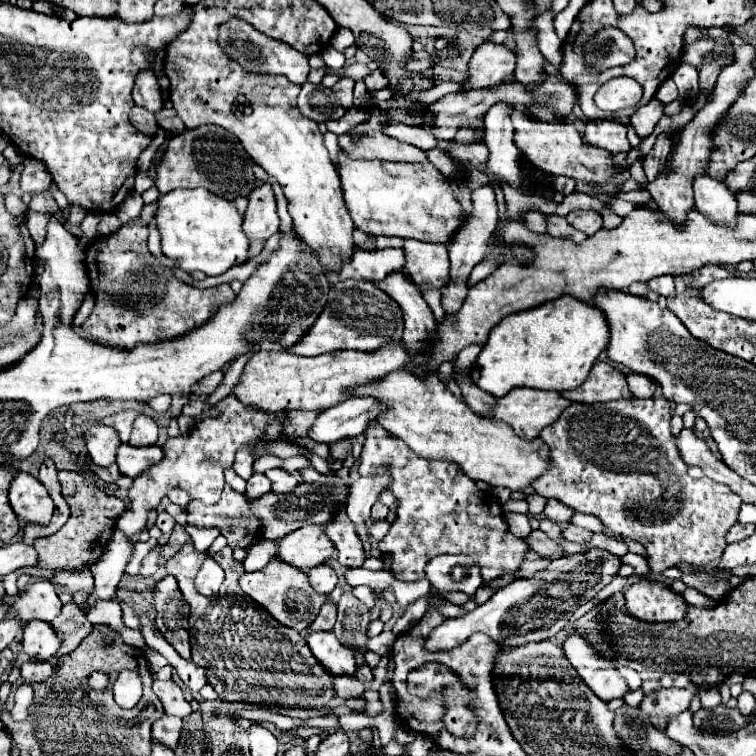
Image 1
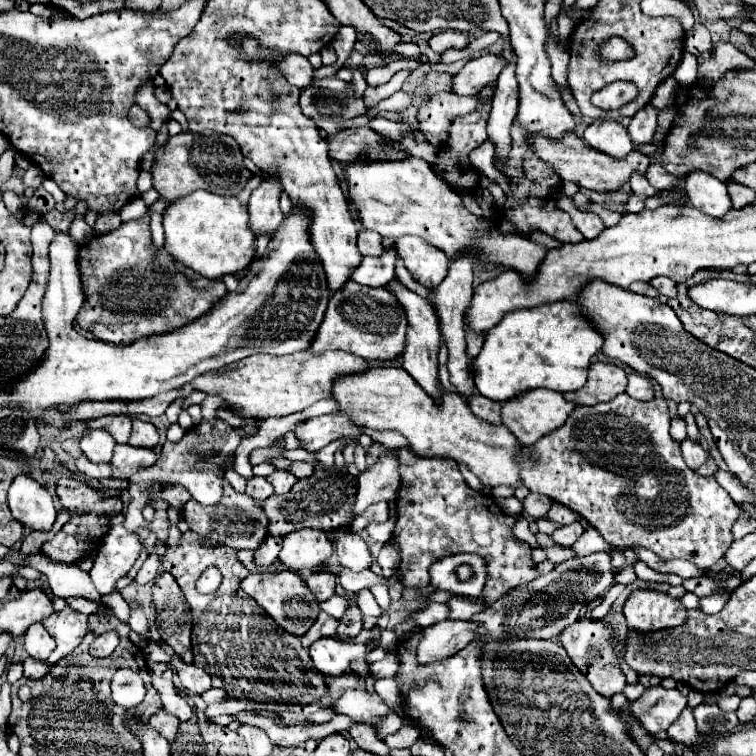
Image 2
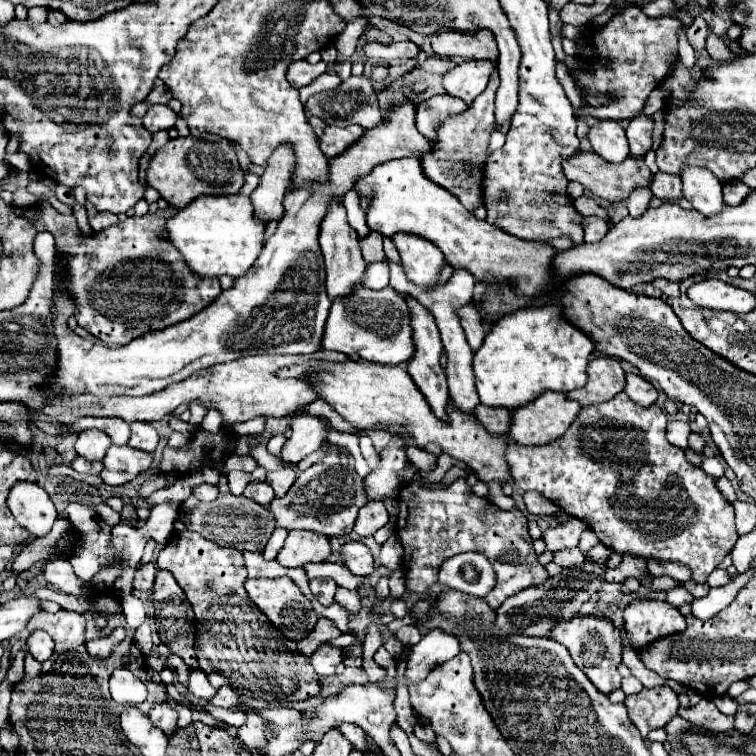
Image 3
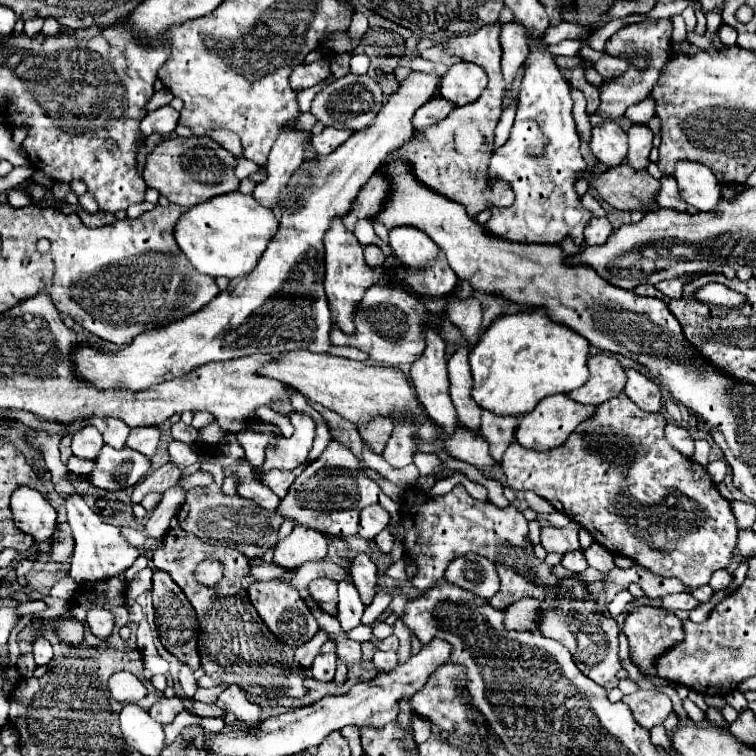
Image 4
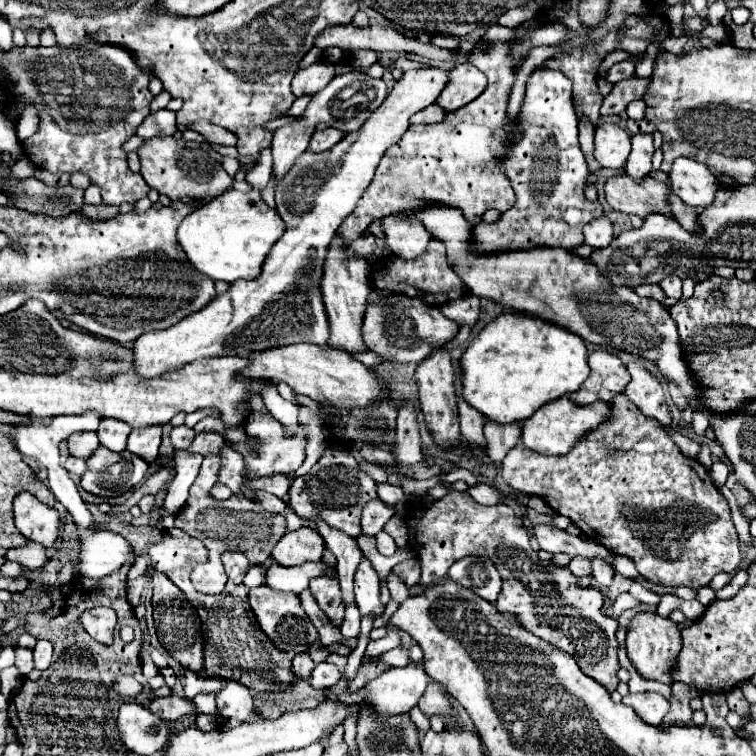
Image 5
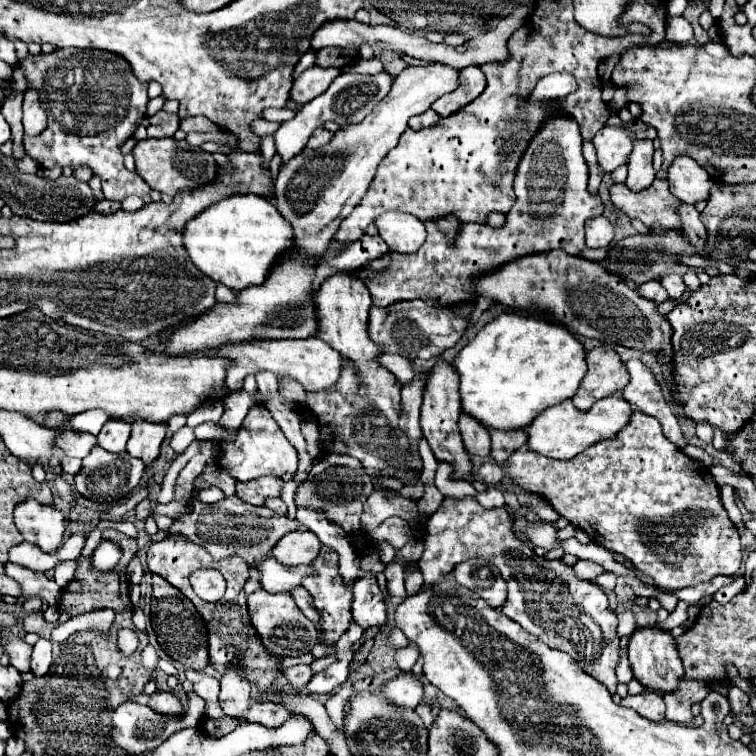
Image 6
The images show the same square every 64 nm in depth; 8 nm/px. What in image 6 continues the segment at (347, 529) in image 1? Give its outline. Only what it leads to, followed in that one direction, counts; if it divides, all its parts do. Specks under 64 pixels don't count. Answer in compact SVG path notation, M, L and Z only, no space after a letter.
M366 572L364 578L358 578L354 582L352 614L354 614L356 624L362 630L368 630L368 628L374 628L374 626L378 630L382 630L388 622L384 596L380 592L380 586L378 586L376 578L370 572Z

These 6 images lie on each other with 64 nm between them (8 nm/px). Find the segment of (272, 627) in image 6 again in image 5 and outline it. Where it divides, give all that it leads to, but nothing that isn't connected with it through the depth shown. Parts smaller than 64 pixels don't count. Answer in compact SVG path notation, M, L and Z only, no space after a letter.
M266 584L260 588L252 588L248 594L248 602L250 608L256 616L258 626L266 632L266 636L272 640L272 644L288 654L300 654L306 652L310 646L314 646L318 642L318 632L314 628L314 624L310 622L310 618L306 616L304 608L300 606L300 600L296 594L292 592L276 592L272 588L268 588Z

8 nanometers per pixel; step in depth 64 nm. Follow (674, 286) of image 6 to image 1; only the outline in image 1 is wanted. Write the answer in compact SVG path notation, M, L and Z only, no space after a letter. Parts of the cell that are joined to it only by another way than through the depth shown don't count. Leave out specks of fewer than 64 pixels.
M660 276L660 278L652 278L648 282L648 286L658 292L660 296L666 296L666 298L672 298L674 294L674 278L672 276Z

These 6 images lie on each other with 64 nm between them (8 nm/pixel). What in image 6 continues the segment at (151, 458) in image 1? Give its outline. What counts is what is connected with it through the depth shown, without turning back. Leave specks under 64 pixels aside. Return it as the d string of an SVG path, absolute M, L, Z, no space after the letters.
M96 446L84 460L82 460L82 468L80 472L74 476L74 490L92 500L92 502L114 502L120 498L130 496L138 484L140 478L144 474L144 464L138 458L132 458L128 452L124 454L110 454L104 448Z

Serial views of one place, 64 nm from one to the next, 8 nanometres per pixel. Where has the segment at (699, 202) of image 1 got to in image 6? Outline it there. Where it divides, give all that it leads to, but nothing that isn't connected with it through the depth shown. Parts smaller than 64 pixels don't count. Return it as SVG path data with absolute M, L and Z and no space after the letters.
M680 156L672 162L668 168L668 184L672 194L684 204L708 200L712 188L708 172L688 156Z

